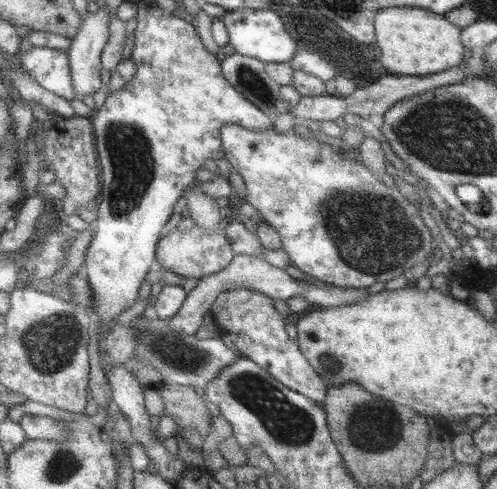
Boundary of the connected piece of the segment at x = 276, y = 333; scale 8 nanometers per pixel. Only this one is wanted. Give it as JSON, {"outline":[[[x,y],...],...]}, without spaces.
{"outline":[[[240,288],[220,295],[212,311],[218,319],[218,330],[221,335],[230,338],[241,356],[269,371],[274,378],[282,382],[282,385],[289,386],[290,389],[309,397],[312,401],[324,404],[329,386],[310,366],[299,349],[298,342],[288,337],[284,319],[274,304],[274,299],[269,295],[258,293],[257,290]]]}

